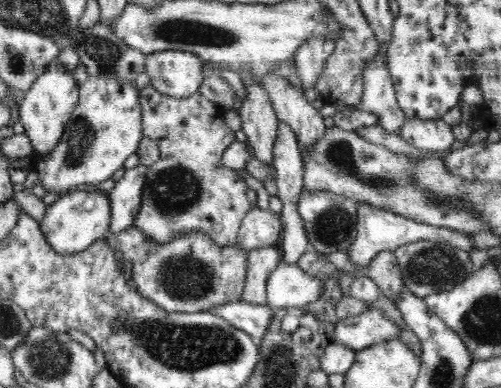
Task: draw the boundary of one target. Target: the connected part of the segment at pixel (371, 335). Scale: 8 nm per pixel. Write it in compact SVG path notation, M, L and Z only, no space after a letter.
M370 306L360 315L340 320L333 329L331 341L360 350L399 337L400 327L392 319L384 317L378 309Z

